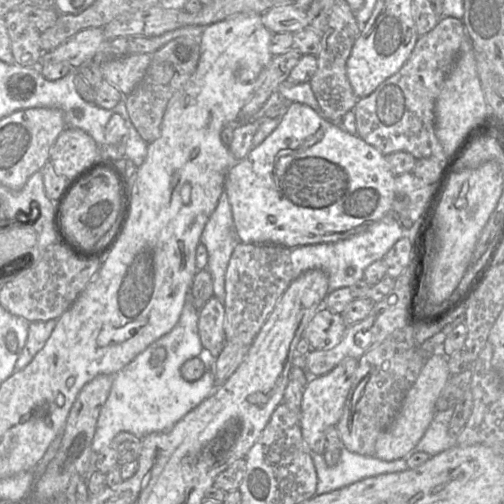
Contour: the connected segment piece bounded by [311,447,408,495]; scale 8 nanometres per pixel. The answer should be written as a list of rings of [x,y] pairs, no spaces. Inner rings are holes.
[[[345,447],[341,448],[340,459],[333,467],[327,466],[321,454],[311,452],[311,456],[318,478],[315,495],[329,493],[365,478],[408,469],[406,458],[384,461],[376,456],[351,452]]]

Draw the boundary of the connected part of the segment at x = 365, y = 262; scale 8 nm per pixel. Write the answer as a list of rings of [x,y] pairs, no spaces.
[[[388,214],[368,228],[347,239],[333,243],[319,243],[291,248],[290,259],[294,279],[308,270],[319,269],[328,276],[328,293],[350,287],[363,279],[365,269],[381,260],[394,244],[403,237],[402,227],[394,214]]]

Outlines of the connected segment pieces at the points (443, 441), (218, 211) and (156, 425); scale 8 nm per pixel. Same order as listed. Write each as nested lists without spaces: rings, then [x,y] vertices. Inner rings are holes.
[[[454,407],[442,412],[436,412],[426,432],[410,452],[410,455],[416,452],[425,452],[430,457],[433,457],[457,445],[456,437],[452,437],[449,434],[449,423],[453,412]]]
[[[223,191],[217,206],[205,224],[200,243],[207,251],[207,266],[213,282],[213,296],[223,305],[225,301],[225,274],[230,257],[238,240],[231,206],[227,193]]]
[[[186,300],[175,327],[115,374],[108,398],[97,420],[92,440],[92,450],[95,453],[110,447],[113,438],[120,432],[130,432],[142,439],[151,433],[171,430],[214,391],[216,380],[212,370],[206,370],[201,378],[193,382],[183,379],[180,372],[181,366],[187,360],[198,357],[203,349],[198,332],[199,311],[191,301]],[[159,347],[165,349],[166,358],[161,364],[152,366],[150,358]]]

